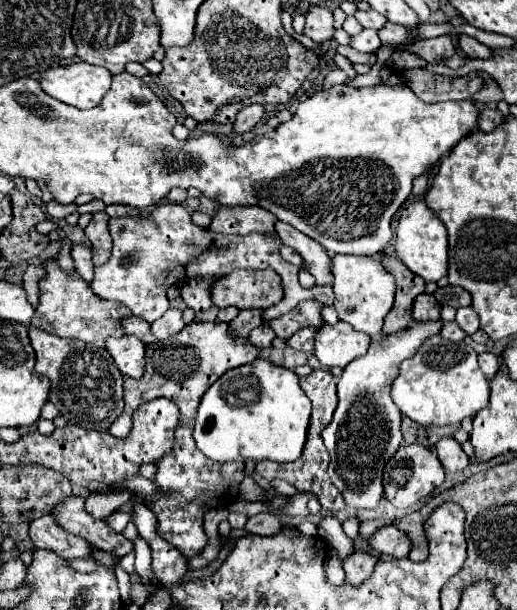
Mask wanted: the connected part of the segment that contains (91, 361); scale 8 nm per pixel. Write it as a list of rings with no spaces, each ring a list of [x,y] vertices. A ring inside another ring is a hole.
[[[29,327],[29,339],[37,353],[35,371],[51,379],[49,401],[67,421],[87,429],[107,431],[123,413],[123,375],[117,371],[109,351],[79,339],[63,339],[35,327]],[[77,387],[81,391],[77,391]]]

